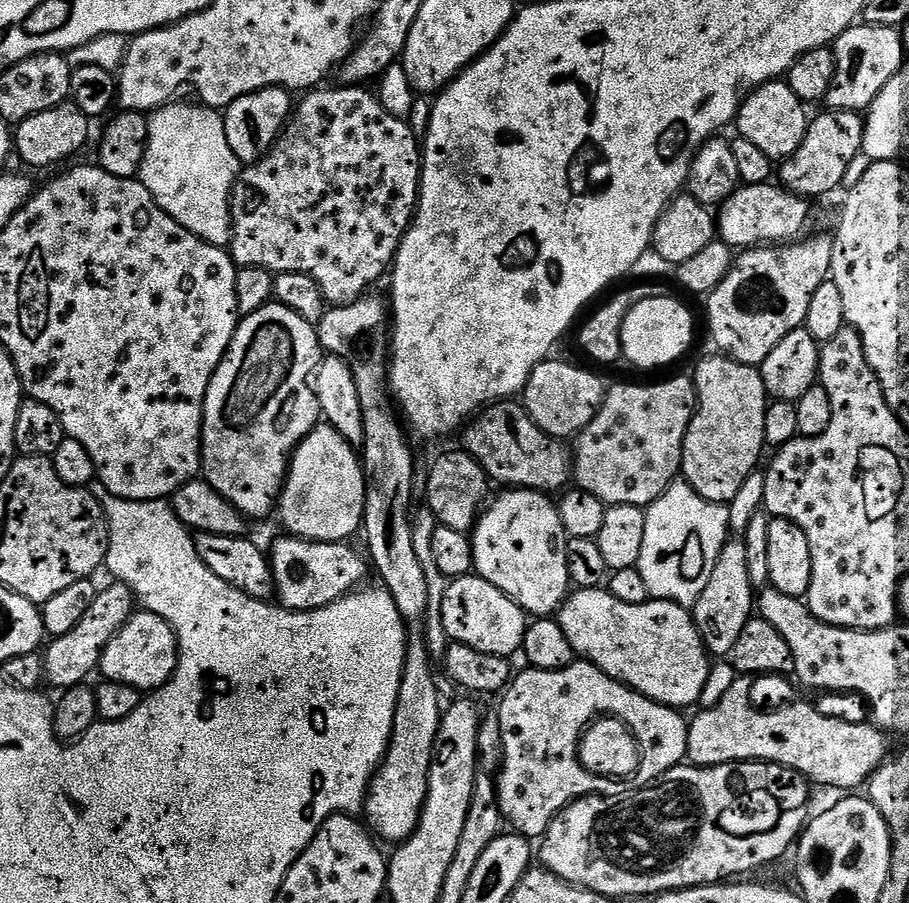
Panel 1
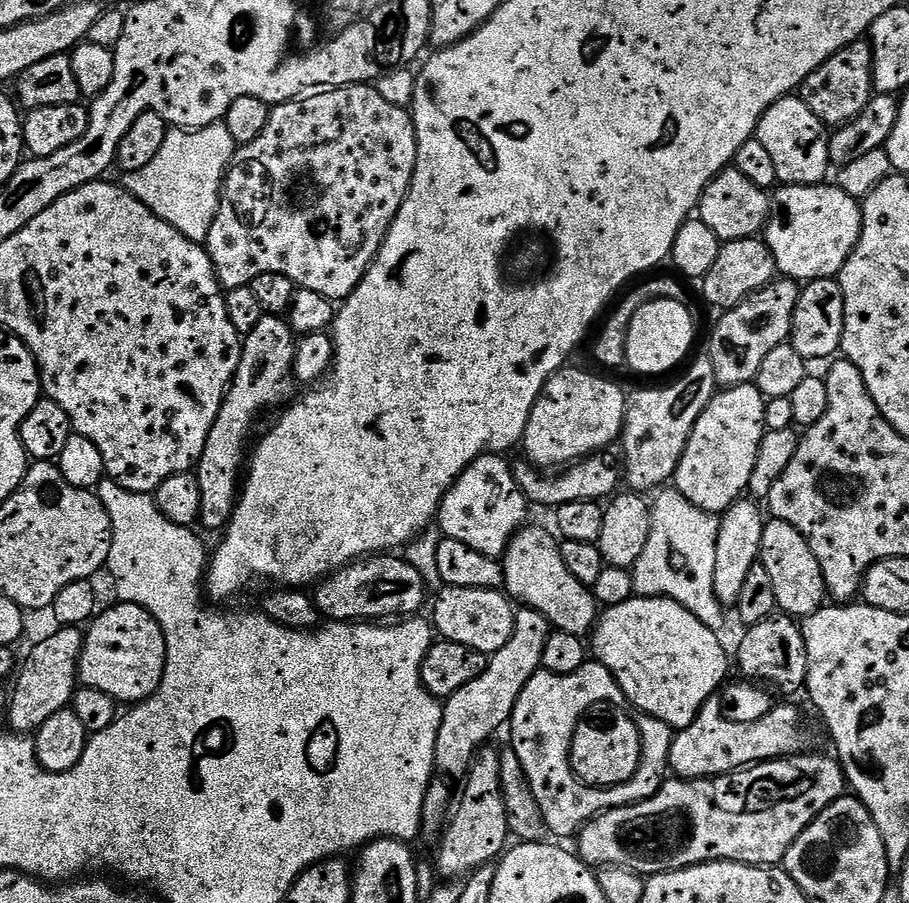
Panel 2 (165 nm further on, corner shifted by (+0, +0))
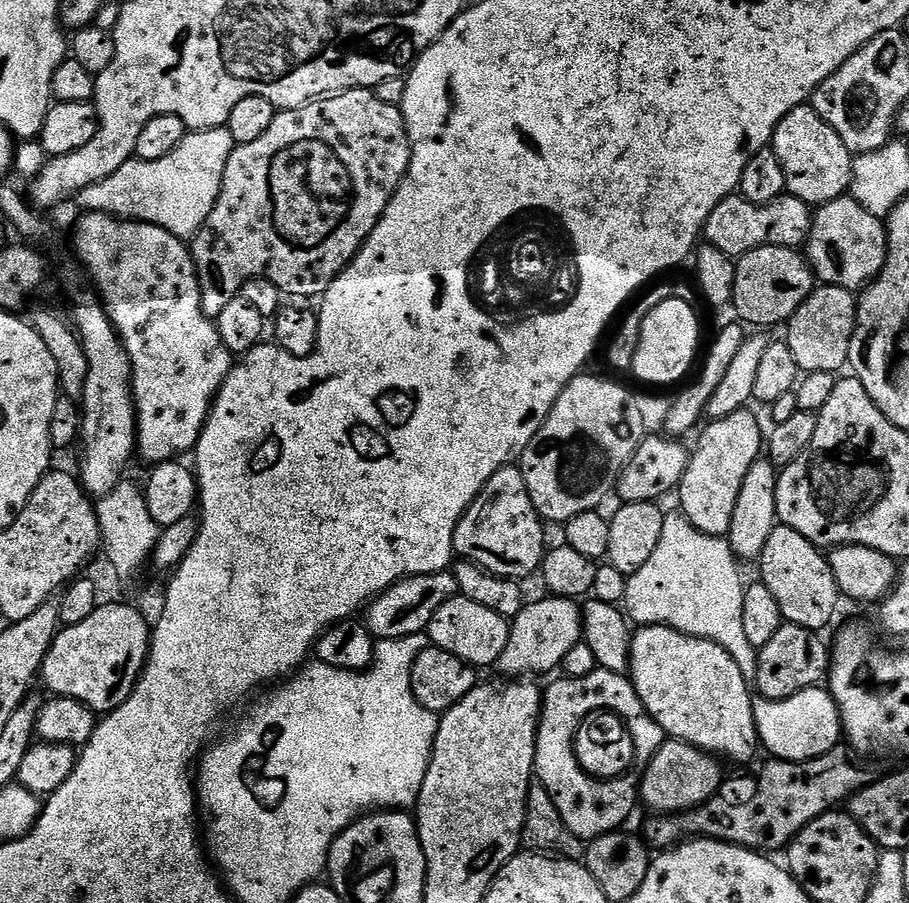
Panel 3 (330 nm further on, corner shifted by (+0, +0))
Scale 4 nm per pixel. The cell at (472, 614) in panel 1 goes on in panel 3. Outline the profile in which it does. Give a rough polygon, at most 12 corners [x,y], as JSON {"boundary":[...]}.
{"boundary":[[457,594],[426,635],[477,670],[506,650],[509,617]]}

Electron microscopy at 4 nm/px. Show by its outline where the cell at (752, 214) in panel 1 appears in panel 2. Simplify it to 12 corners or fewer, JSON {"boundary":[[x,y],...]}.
{"boundary":[[838,184],[783,185],[762,236],[781,277],[839,277],[863,207]]}

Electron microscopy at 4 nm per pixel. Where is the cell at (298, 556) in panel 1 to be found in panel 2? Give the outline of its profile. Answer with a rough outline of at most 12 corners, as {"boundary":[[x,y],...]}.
{"boundary":[[396,554],[353,560],[314,588],[332,622],[412,618],[424,576]]}

